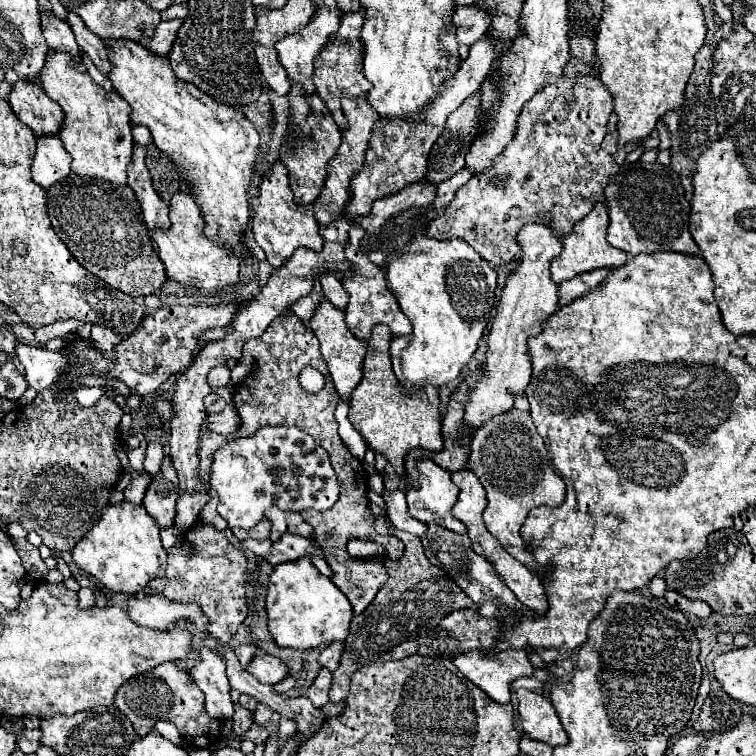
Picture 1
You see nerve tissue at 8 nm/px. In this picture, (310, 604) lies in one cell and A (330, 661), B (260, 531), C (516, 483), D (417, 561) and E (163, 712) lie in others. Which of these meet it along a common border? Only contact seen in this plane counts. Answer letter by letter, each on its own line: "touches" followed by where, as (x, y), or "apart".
A: touches (335, 641)
B: apart
C: apart
D: touches (349, 628)
E: apart

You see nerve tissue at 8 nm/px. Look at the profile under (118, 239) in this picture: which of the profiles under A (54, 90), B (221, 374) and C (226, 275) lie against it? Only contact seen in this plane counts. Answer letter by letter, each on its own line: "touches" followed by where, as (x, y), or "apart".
A: touches (97, 177)
B: apart
C: touches (158, 255)

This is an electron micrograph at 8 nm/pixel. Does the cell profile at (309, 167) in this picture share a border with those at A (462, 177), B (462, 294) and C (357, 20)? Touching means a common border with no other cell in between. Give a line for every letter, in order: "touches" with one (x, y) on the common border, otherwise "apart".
A: apart
B: apart
C: touches (328, 109)

